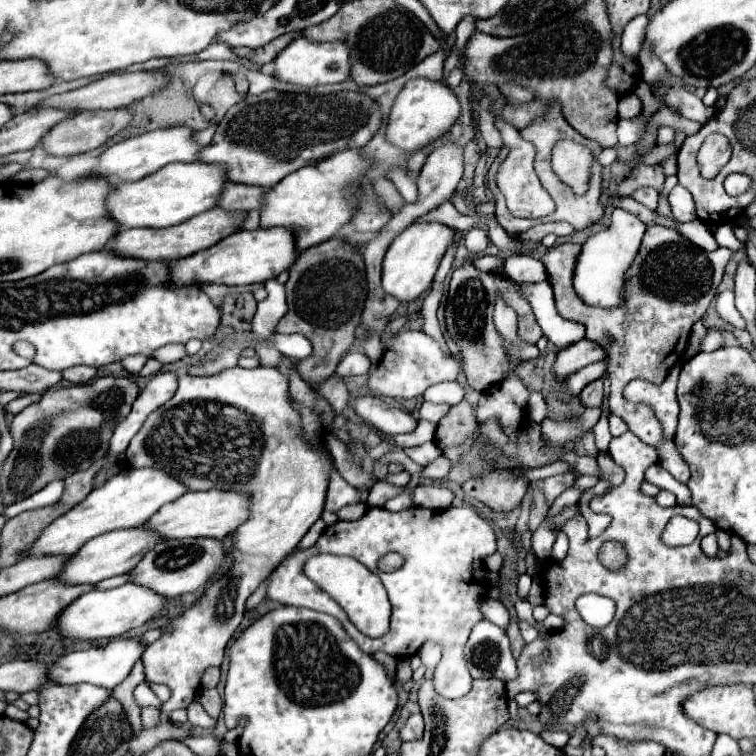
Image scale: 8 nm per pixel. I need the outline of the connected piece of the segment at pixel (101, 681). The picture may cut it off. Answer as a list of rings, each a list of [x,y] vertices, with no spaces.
[[[119,637],[117,641],[111,641],[103,647],[91,647],[85,651],[75,651],[69,655],[63,655],[53,667],[51,667],[51,681],[57,685],[75,685],[75,683],[91,683],[99,687],[113,689],[117,687],[133,669],[137,661],[141,661],[141,655],[145,653],[145,645],[137,637]]]

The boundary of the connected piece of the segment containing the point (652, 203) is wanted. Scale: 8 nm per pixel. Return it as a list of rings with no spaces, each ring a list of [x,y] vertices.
[[[639,187],[639,189],[633,193],[633,199],[655,211],[655,209],[657,209],[657,195],[659,195],[659,193],[657,193],[657,189],[653,189],[653,187]]]

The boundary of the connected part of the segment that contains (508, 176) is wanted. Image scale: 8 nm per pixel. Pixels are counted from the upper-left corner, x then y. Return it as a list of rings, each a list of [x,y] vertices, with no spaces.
[[[497,121],[497,127],[503,135],[503,145],[509,147],[509,155],[503,161],[499,175],[497,175],[497,185],[503,191],[505,199],[507,199],[507,207],[511,213],[515,213],[516,217],[538,219],[542,216],[551,214],[555,210],[555,203],[549,193],[543,189],[543,185],[539,183],[539,177],[533,171],[533,159],[535,159],[535,147],[533,143],[525,141],[517,129],[513,129],[507,123]]]

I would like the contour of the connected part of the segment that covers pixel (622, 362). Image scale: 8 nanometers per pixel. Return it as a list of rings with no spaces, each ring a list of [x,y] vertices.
[[[653,225],[645,231],[641,249],[625,275],[625,303],[621,303],[621,307],[609,309],[591,307],[583,303],[573,291],[573,267],[579,253],[581,245],[561,243],[547,249],[541,259],[555,293],[557,311],[565,319],[583,323],[587,329],[585,339],[595,341],[605,349],[607,373],[611,381],[611,413],[619,415],[641,441],[657,447],[659,465],[679,483],[687,483],[689,465],[679,455],[675,443],[663,441],[661,423],[655,419],[649,407],[623,399],[623,387],[631,379],[645,379],[655,385],[661,385],[665,381],[669,369],[683,359],[691,325],[705,315],[711,299],[715,297],[717,285],[721,283],[723,269],[735,251],[719,247],[717,251],[707,253],[691,241],[683,239],[675,229]]]

